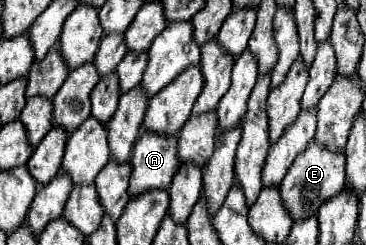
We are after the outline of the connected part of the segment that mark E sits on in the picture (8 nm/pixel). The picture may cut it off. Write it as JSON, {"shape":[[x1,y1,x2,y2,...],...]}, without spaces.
{"shape":[[314,139,310,141,308,149,302,155,298,155,298,159,288,169,284,181,280,183,282,205,290,213,294,223,298,219,308,219,308,217,316,215,318,207,326,199,332,199,334,195,338,195,344,189,344,167,346,167,344,165,344,155,334,155,334,153,318,147,314,143]]}

